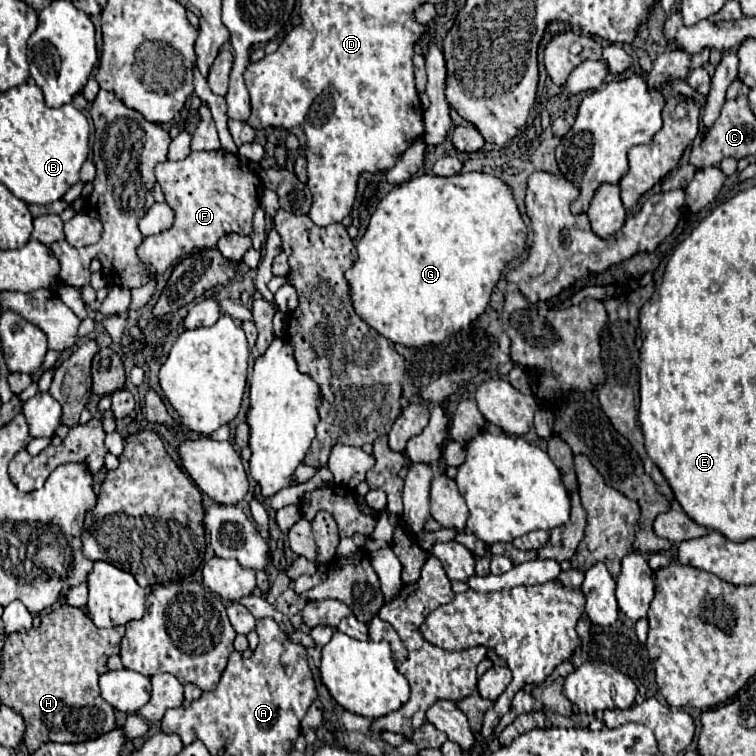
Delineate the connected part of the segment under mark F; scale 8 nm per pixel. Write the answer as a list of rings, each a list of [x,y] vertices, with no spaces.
[[[213,150],[213,152],[191,152],[185,160],[167,160],[155,166],[155,176],[159,186],[163,188],[165,202],[175,214],[173,226],[169,230],[163,230],[155,236],[145,236],[143,242],[137,248],[137,256],[143,260],[147,274],[151,280],[157,280],[163,276],[165,270],[173,268],[183,256],[195,252],[195,250],[207,250],[215,248],[219,238],[227,234],[241,234],[241,236],[253,236],[253,214],[259,208],[261,194],[263,194],[263,182],[255,168],[251,168],[247,162],[241,162],[237,154],[225,152],[225,150]]]

